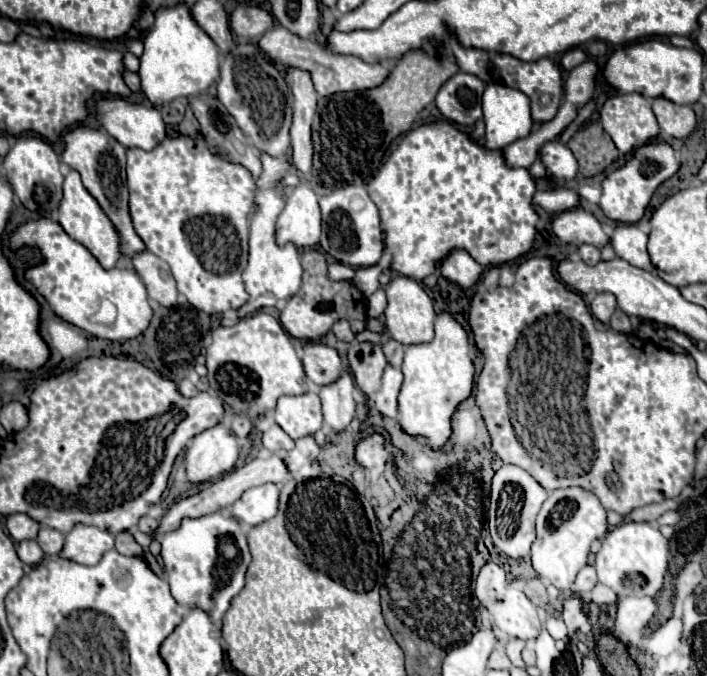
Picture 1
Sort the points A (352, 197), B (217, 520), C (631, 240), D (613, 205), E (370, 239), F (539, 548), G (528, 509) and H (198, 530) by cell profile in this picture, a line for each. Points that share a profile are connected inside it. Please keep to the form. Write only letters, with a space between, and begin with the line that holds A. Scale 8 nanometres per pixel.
A E
B H
C
D
F
G

